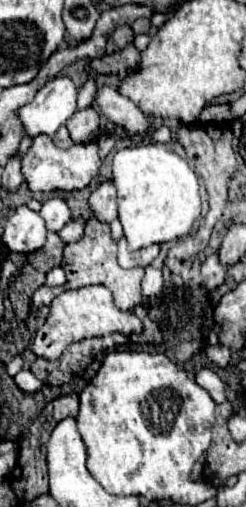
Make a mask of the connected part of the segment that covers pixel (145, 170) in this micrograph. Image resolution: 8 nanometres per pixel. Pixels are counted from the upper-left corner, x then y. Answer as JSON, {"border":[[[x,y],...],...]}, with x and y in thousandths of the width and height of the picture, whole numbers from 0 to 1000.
{"border":[[[545,286],[488,294],[455,318],[455,361],[480,373],[480,432],[528,495],[732,471],[780,456],[789,436],[813,428],[821,393],[805,349],[772,325],[683,290]]]}

